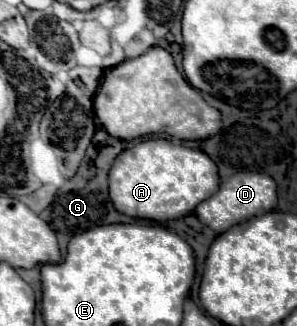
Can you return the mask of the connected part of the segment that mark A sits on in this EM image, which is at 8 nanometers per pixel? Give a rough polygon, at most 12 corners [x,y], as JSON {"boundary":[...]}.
{"boundary":[[170,139],[124,149],[108,173],[114,209],[190,215],[218,167]]}

